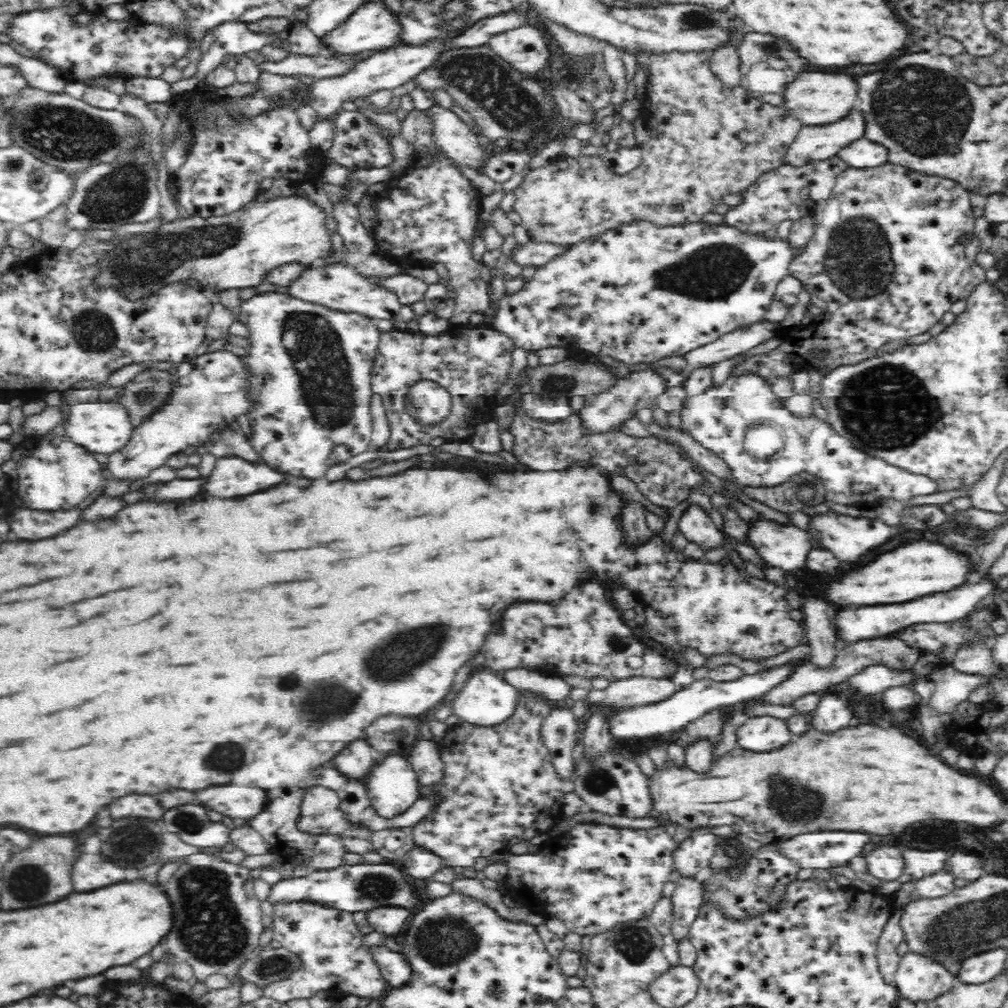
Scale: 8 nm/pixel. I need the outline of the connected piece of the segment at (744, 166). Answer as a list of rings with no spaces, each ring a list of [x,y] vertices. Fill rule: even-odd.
[[[698,49],[693,51],[669,50],[663,53],[652,53],[650,55],[649,68],[650,82],[652,83],[652,91],[648,95],[650,100],[650,119],[648,132],[649,140],[640,145],[642,149],[641,165],[628,174],[619,175],[613,173],[603,165],[600,155],[582,155],[580,158],[568,158],[559,155],[544,168],[532,169],[523,182],[519,182],[518,186],[513,190],[515,203],[513,210],[518,212],[521,218],[521,225],[527,230],[530,236],[529,240],[541,243],[562,243],[572,246],[574,243],[583,241],[585,238],[602,234],[605,230],[617,227],[620,223],[631,221],[632,219],[650,219],[658,226],[684,226],[699,222],[703,214],[713,211],[714,206],[722,203],[722,198],[727,194],[736,194],[746,190],[761,174],[774,170],[783,165],[783,156],[788,152],[790,143],[803,126],[798,118],[786,112],[784,106],[774,106],[764,103],[762,99],[754,98],[747,93],[746,89],[736,86],[734,89],[726,88],[723,82],[714,74],[710,68],[712,61],[712,49]]]

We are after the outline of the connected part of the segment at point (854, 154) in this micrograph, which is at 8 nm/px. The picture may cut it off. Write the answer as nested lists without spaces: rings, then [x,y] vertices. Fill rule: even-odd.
[[[866,137],[857,138],[837,152],[848,167],[872,168],[887,163],[887,150],[884,142],[872,142]]]

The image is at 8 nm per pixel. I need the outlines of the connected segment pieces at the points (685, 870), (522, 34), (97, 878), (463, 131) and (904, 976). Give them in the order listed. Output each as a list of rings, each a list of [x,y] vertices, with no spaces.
[[[708,832],[700,833],[684,840],[674,855],[674,870],[676,875],[692,876],[710,866],[710,858],[716,852],[719,836]]]
[[[532,24],[496,31],[489,36],[487,44],[518,70],[536,78],[542,75],[552,57],[544,34]]]
[[[82,854],[82,862],[74,866],[72,878],[76,892],[88,892],[102,886],[124,882],[126,870],[116,866],[108,858],[90,858],[90,854]]]
[[[436,104],[426,111],[434,121],[436,143],[458,164],[481,171],[492,149],[480,144],[472,128],[451,109]]]
[[[908,952],[900,957],[894,985],[899,996],[916,1004],[938,998],[950,990],[954,980],[944,965]]]

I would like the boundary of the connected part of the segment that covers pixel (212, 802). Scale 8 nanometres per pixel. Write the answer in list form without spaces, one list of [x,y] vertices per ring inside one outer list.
[[[208,786],[194,792],[194,798],[208,810],[230,818],[252,818],[264,806],[264,792],[252,786]]]

